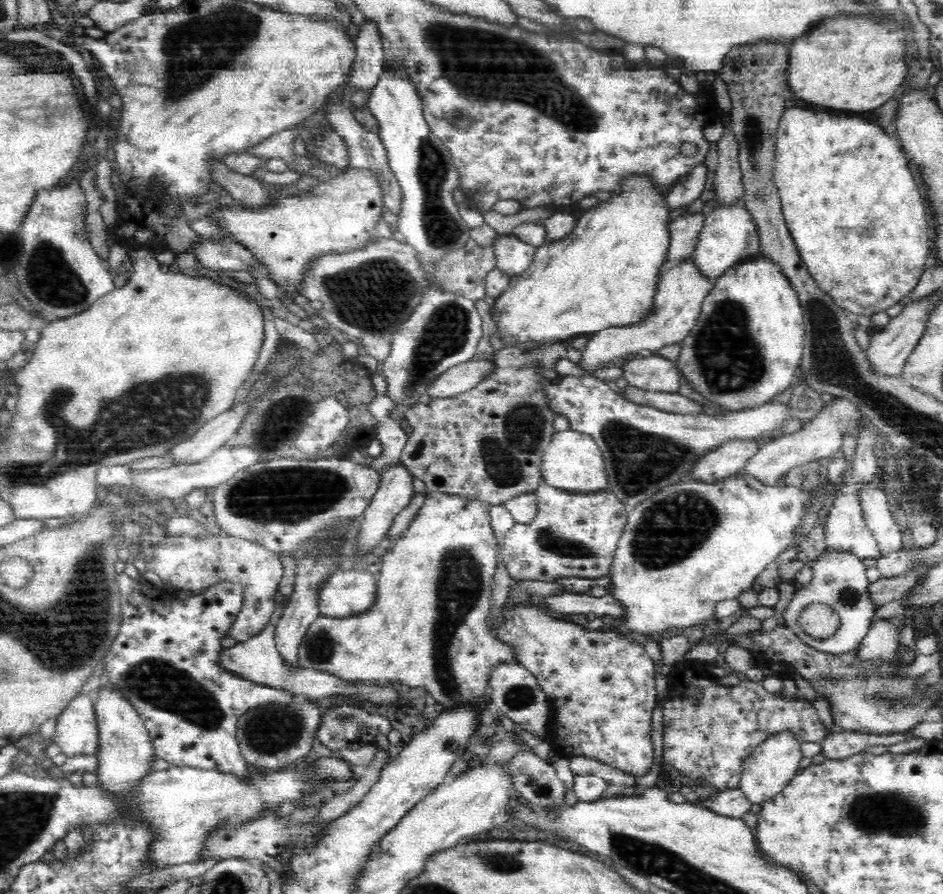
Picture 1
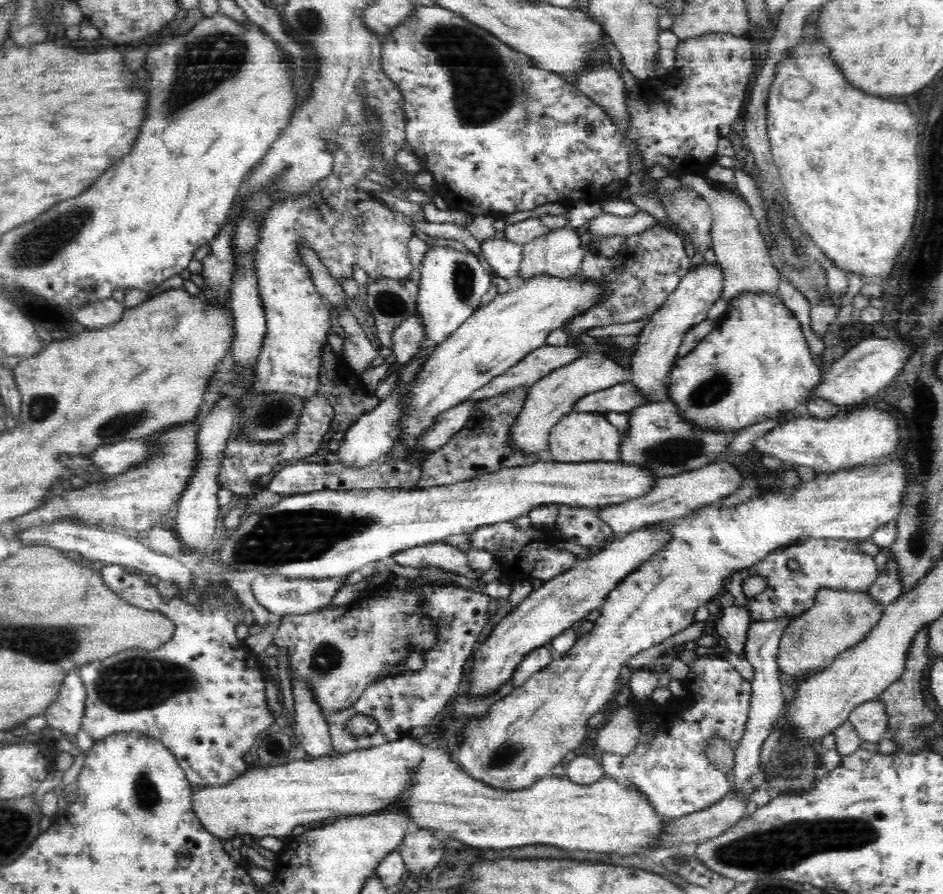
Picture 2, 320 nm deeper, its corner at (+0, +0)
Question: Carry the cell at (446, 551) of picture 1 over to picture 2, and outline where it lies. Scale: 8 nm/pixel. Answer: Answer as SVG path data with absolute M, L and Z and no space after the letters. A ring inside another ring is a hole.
M392 588L390 598L382 598L368 593L367 589L352 602L344 606L334 606L326 612L282 615L282 622L275 632L276 638L273 642L278 647L284 646L289 649L293 676L305 682L307 689L315 694L316 703L322 709L323 715L330 716L334 712L344 711L354 705L368 684L382 674L382 668L396 666L412 646L424 652L438 642L437 624L423 615L421 610L423 604L424 591L422 594L416 594L416 592L400 592Z

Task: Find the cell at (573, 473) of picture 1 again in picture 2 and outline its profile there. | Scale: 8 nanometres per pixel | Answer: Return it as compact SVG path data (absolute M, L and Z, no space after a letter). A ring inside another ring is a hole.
M572 412L564 415L549 432L549 450L554 461L562 463L620 462L621 433L604 414Z

